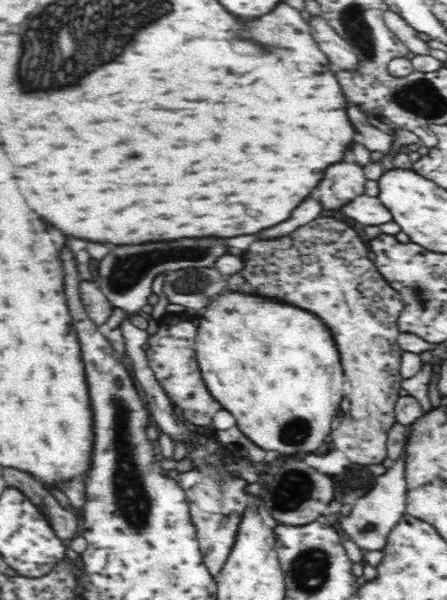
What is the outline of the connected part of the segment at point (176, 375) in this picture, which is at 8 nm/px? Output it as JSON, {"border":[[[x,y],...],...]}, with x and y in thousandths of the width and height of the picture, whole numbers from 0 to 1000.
{"border":[[[371,518],[353,533],[356,550],[331,565],[327,593],[333,610],[345,620],[351,638],[365,655],[378,662],[387,675],[396,675],[414,697],[441,710],[472,707],[481,687],[494,683],[494,673],[468,657],[463,643],[450,633],[450,620],[432,587],[432,573],[441,563],[441,543],[423,533],[418,523]]]}

